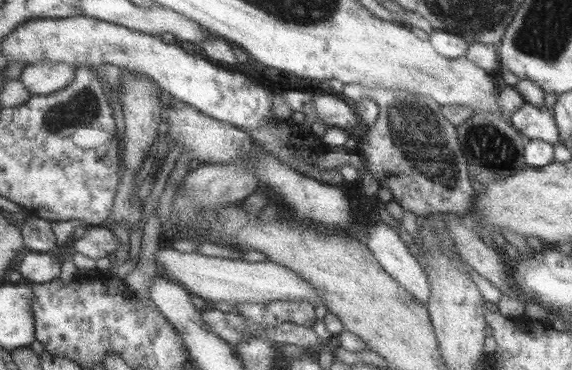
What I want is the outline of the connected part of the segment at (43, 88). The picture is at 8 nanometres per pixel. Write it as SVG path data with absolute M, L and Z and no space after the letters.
M40 61L27 64L19 79L31 95L48 95L66 87L71 82L75 69L66 63Z

